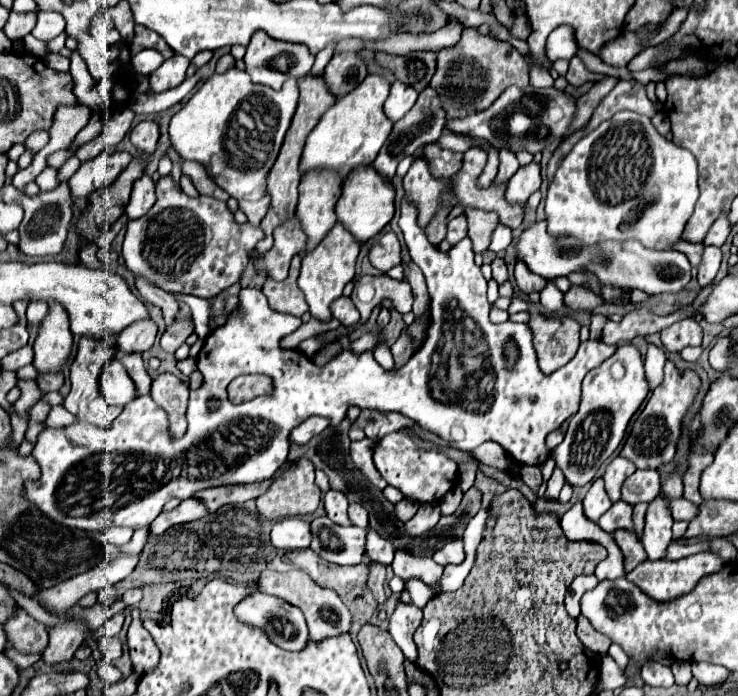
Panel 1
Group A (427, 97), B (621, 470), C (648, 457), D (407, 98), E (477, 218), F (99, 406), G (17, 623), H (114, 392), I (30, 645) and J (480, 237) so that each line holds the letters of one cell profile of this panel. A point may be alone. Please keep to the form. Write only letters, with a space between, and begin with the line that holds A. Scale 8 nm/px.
A
B
C
D
E J
F
G I
H

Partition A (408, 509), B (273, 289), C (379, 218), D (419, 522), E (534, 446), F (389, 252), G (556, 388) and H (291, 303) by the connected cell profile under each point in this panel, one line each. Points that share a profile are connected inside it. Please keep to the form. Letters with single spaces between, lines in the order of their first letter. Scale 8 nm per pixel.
A
B H
C
D
E G
F

